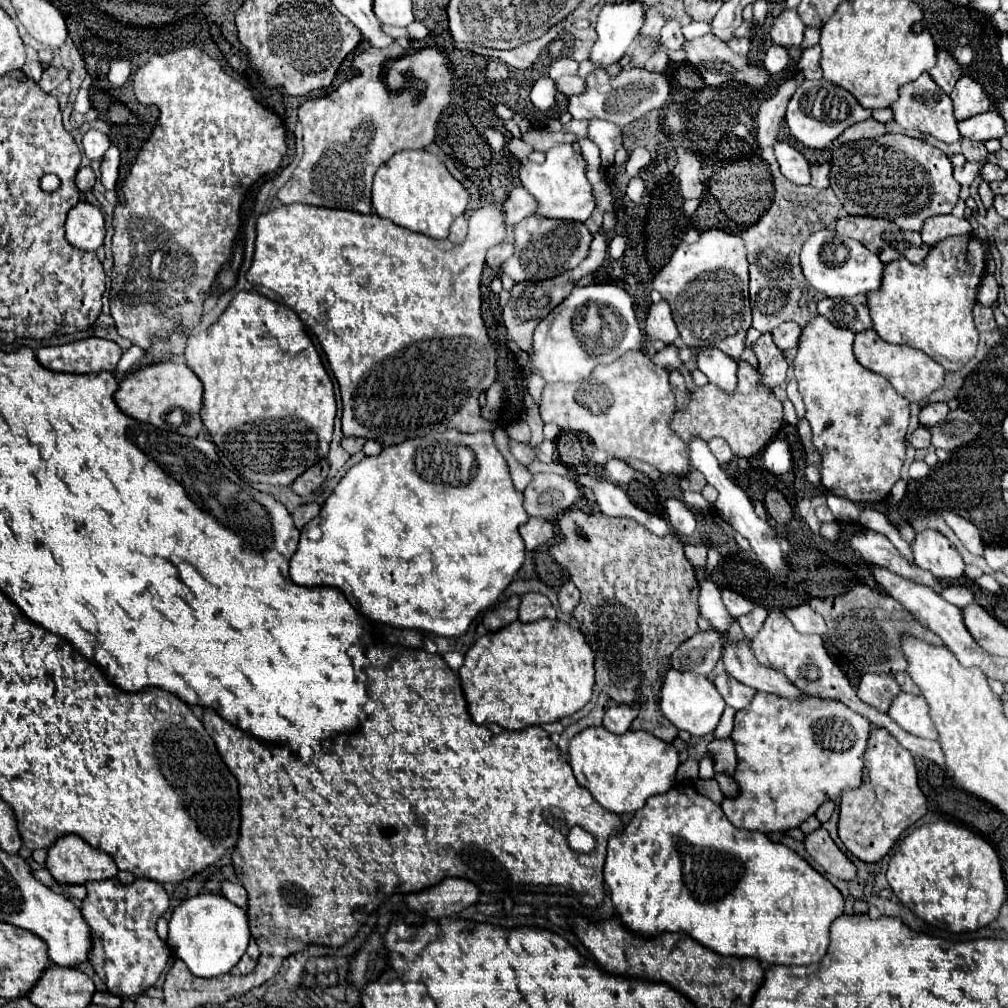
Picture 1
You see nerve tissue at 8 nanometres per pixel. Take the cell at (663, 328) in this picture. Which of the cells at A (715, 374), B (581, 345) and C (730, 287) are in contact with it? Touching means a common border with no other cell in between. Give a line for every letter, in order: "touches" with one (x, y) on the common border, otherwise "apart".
A: apart
B: touches (646, 334)
C: touches (672, 316)

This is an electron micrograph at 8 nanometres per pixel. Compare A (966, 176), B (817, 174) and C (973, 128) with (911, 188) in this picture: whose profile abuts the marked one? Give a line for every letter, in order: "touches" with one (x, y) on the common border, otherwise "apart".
A: touches (955, 179)
B: touches (828, 175)
C: apart

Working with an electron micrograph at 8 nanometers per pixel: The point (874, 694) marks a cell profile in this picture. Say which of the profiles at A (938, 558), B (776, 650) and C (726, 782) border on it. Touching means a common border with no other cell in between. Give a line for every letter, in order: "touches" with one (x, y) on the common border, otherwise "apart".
A: apart
B: touches (867, 703)
C: apart

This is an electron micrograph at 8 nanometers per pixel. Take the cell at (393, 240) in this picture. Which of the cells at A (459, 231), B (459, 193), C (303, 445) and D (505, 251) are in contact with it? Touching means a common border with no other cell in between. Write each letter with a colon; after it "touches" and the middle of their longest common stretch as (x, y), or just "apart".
A: touches (464, 238)
B: touches (407, 227)
C: touches (283, 304)
D: touches (490, 248)

